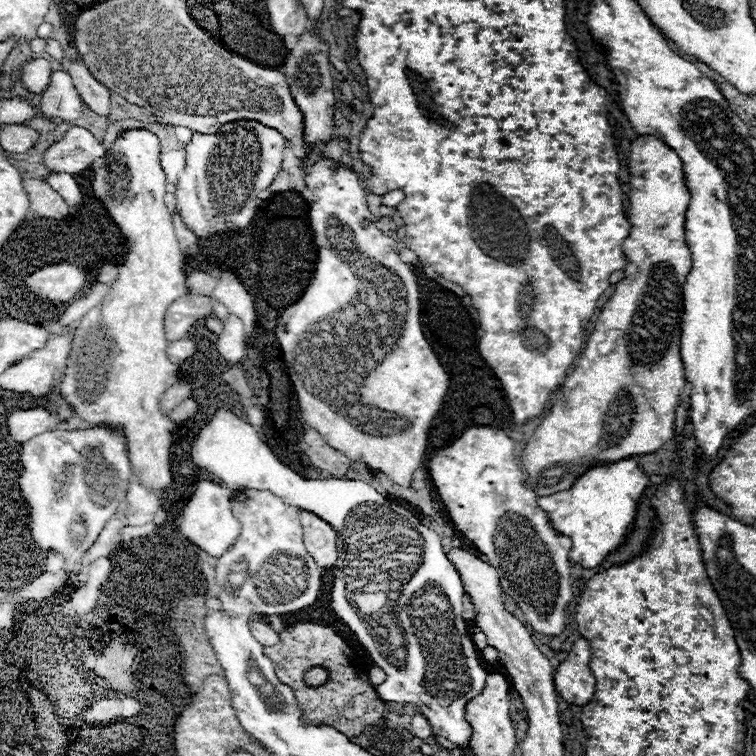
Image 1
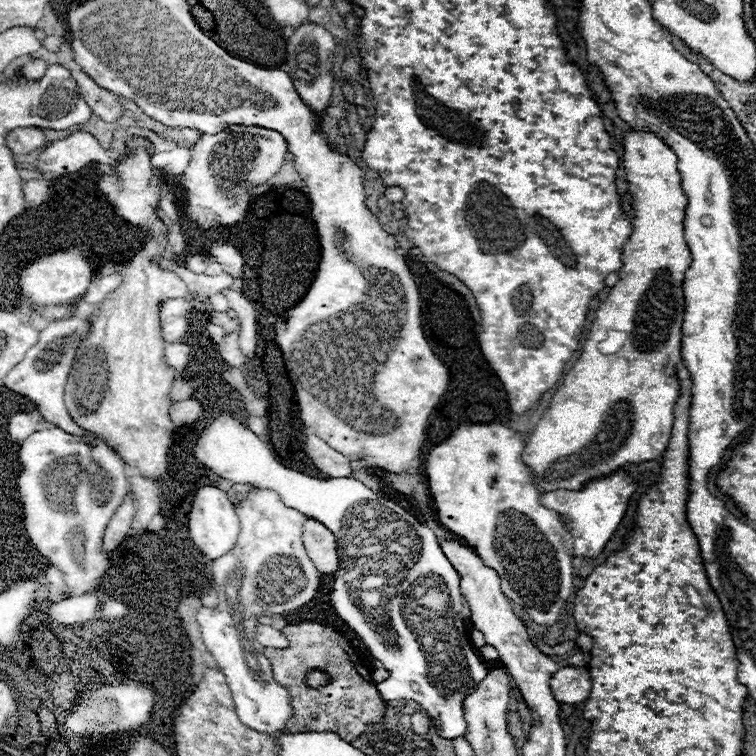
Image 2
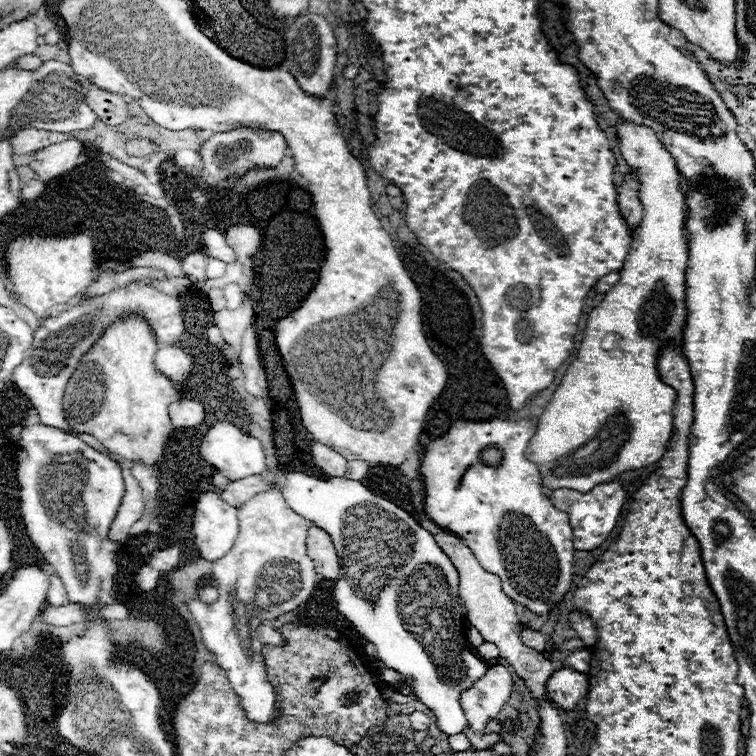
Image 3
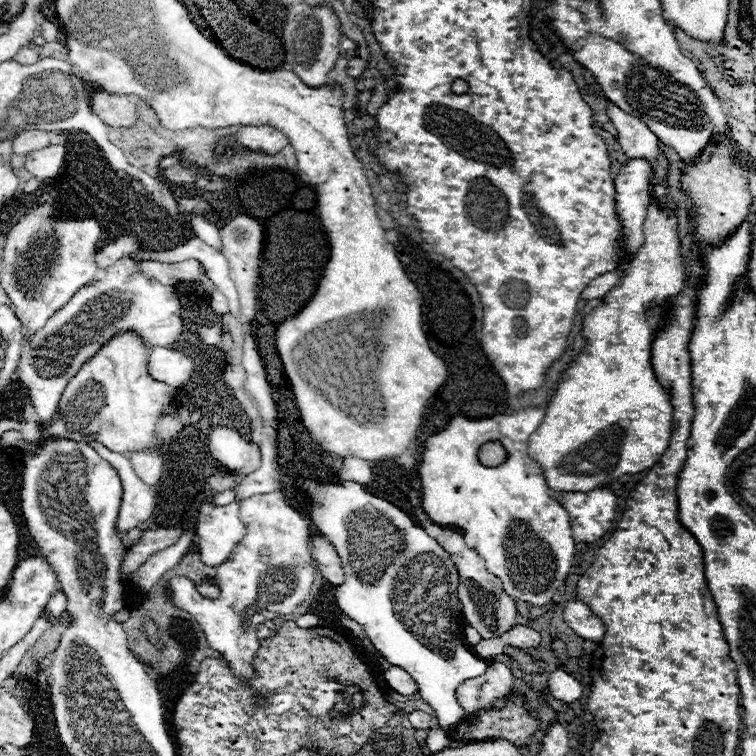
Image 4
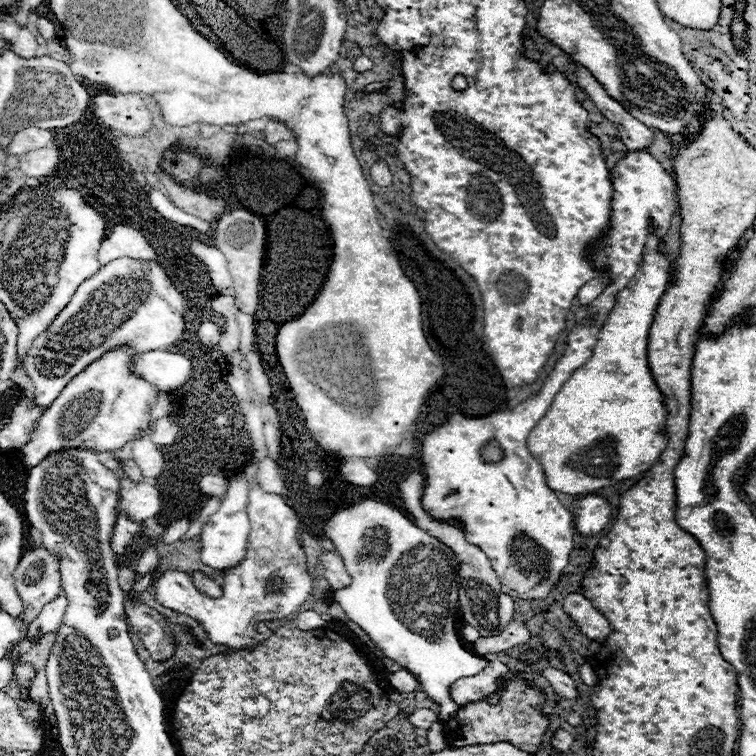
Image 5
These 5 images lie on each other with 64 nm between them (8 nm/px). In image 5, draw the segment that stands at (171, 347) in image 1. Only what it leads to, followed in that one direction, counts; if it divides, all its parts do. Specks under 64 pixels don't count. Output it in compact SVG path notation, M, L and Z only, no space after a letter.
M152 350L136 356L134 372L160 390L174 390L188 380L192 362L186 356L170 350Z

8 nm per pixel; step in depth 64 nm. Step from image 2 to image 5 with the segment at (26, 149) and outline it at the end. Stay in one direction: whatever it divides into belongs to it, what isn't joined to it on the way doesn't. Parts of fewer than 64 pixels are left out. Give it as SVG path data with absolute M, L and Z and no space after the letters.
M26 128L14 134L10 146L8 146L8 154L12 156L24 156L26 152L38 150L48 146L52 140L52 134L48 130L40 130L40 128Z

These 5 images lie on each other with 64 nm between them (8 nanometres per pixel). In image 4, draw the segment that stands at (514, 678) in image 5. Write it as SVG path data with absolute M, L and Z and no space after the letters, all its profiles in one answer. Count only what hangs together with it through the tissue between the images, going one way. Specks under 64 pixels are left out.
M506 698L506 702L508 706L504 710L492 710L492 712L482 710L476 724L472 724L470 718L466 718L448 734L456 740L466 742L504 738L516 746L526 744L530 736L538 730L538 722L532 716L528 716L518 698Z

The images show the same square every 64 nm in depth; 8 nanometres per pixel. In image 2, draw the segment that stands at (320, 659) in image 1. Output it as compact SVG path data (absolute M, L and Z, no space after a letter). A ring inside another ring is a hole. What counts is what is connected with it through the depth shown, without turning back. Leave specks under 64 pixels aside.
M296 624L282 628L290 646L284 650L264 648L264 656L272 662L274 678L280 686L286 686L292 698L294 716L288 722L290 732L302 730L332 730L346 742L358 738L368 724L380 722L386 710L386 702L380 698L371 672L359 662L359 657L348 641L338 632L320 624ZM310 670L322 670L328 674L328 684L310 688L304 676Z

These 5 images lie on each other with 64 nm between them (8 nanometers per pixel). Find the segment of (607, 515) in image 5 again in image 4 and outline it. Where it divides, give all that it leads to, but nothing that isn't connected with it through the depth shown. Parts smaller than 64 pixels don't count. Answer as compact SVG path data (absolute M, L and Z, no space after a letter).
M600 486L592 492L558 492L560 506L570 514L570 524L576 542L594 544L616 522L618 496L608 488Z

